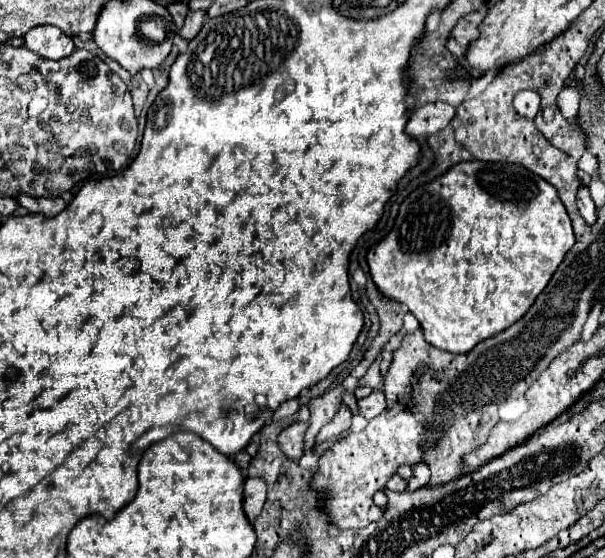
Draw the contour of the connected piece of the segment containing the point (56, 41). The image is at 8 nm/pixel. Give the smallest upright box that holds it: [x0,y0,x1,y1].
[23,26,75,60]

